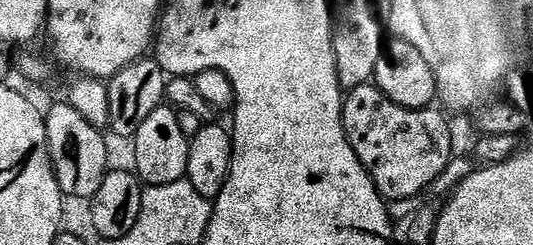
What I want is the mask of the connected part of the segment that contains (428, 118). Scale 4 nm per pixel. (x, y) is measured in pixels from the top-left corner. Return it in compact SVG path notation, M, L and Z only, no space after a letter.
M373 83L349 89L342 102L344 134L383 200L410 200L446 172L454 152L450 124L437 107L405 108L392 102Z

